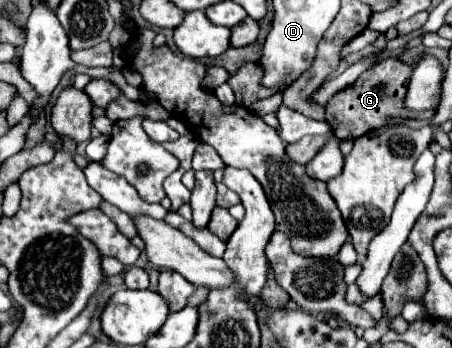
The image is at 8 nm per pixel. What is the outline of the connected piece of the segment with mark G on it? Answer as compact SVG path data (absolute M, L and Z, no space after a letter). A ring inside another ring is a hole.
M388 57L380 61L370 71L362 73L350 87L338 91L328 103L326 103L326 121L332 127L332 133L338 139L358 139L362 135L368 135L370 131L386 125L392 117L404 117L404 119L428 119L434 115L434 111L418 113L408 111L404 107L404 95L408 89L408 73L410 65Z

